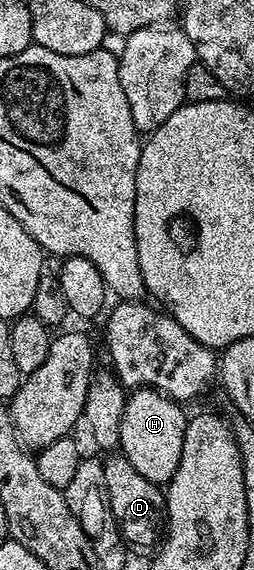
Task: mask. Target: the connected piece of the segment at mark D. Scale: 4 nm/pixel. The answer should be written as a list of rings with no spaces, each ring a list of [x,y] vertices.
[[[112,452],[103,459],[104,471],[106,472],[106,492],[110,492],[110,508],[114,512],[114,520],[120,525],[120,534],[129,547],[152,546],[155,547],[161,541],[166,530],[166,494],[157,483],[146,480],[134,464],[119,452]]]

